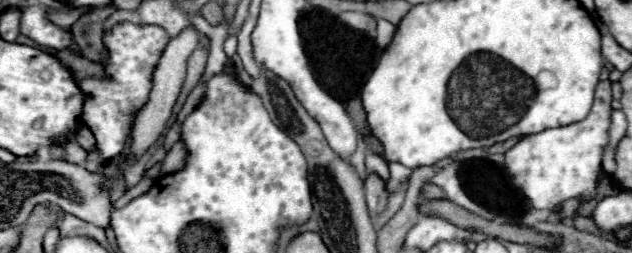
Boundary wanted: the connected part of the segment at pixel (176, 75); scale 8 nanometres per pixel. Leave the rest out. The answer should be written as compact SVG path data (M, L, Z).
M185 28L179 36L175 36L175 38L167 44L165 52L163 52L163 56L161 56L161 60L159 60L159 64L157 64L157 68L155 68L155 72L153 72L151 98L149 98L149 102L143 106L143 110L137 114L135 124L133 124L131 152L129 152L123 160L117 160L117 158L109 160L109 164L105 166L105 170L107 170L107 172L105 172L105 178L107 178L111 184L113 184L119 176L123 176L125 166L131 166L135 160L139 160L139 158L159 140L159 136L163 134L163 130L165 130L165 126L167 126L167 122L169 122L169 118L171 118L171 114L173 114L173 106L175 106L175 102L177 102L177 98L179 98L179 94L181 94L183 82L185 82L185 76L187 76L189 56L195 52L197 44L199 44L199 32L197 32L195 28Z

